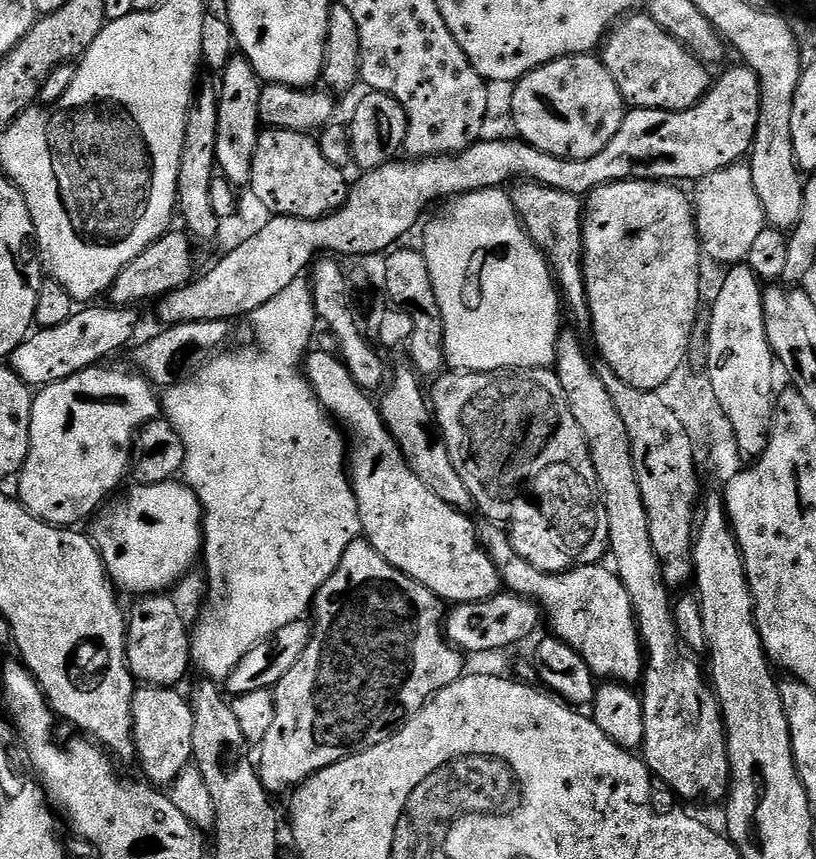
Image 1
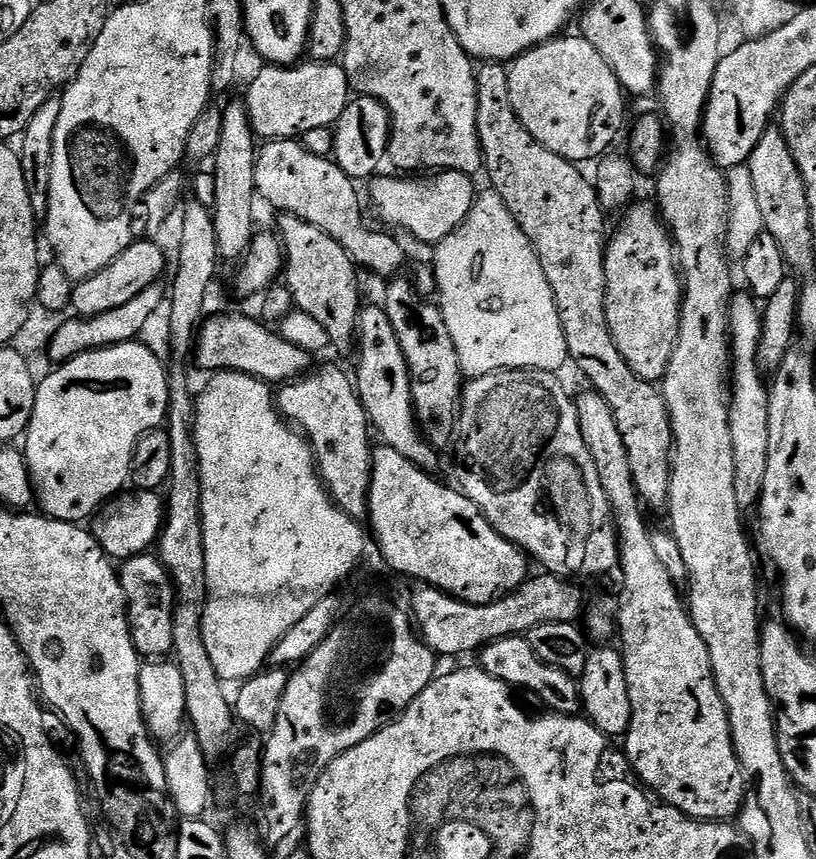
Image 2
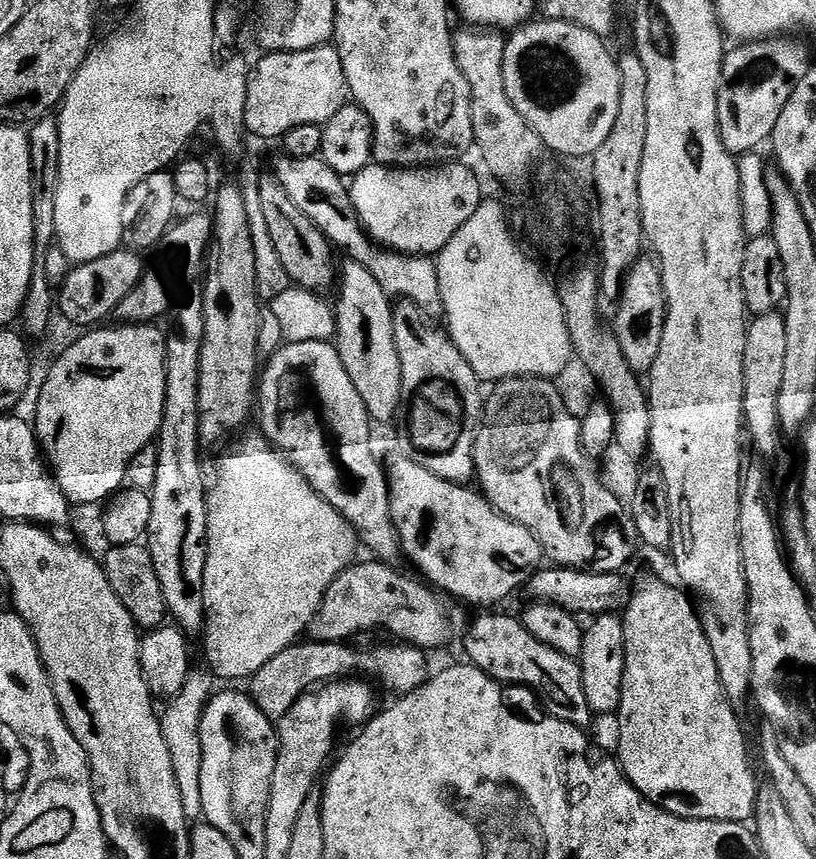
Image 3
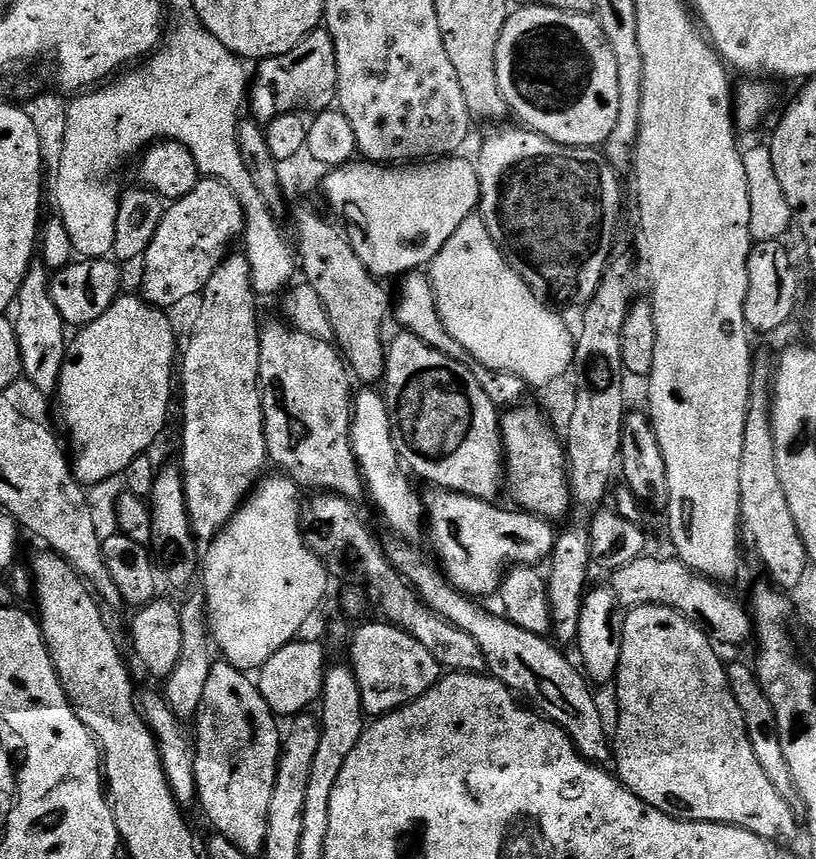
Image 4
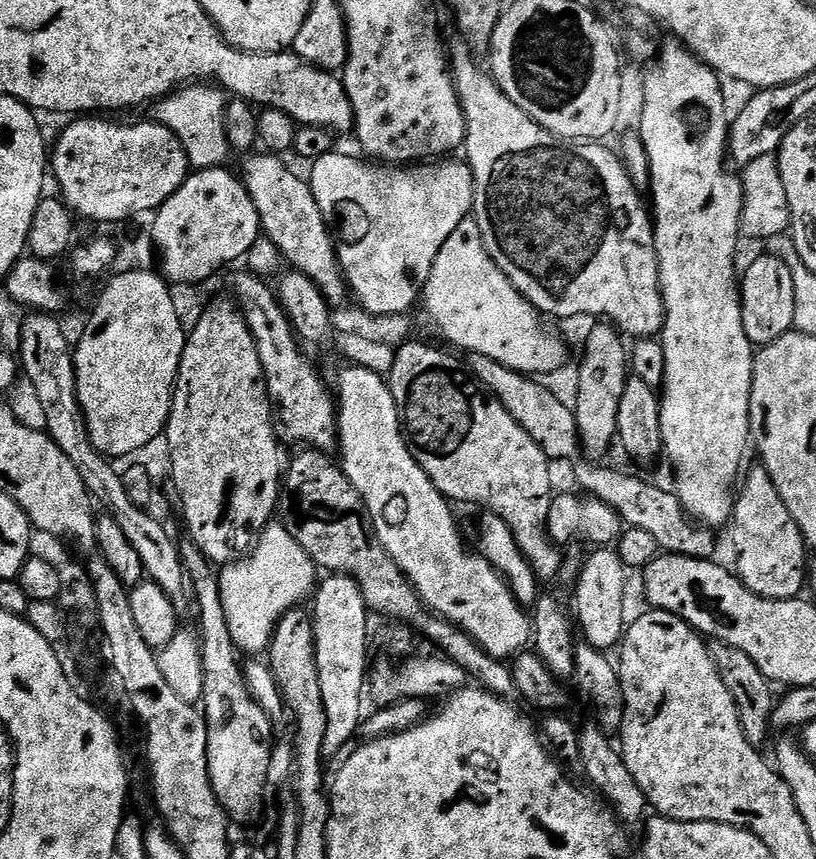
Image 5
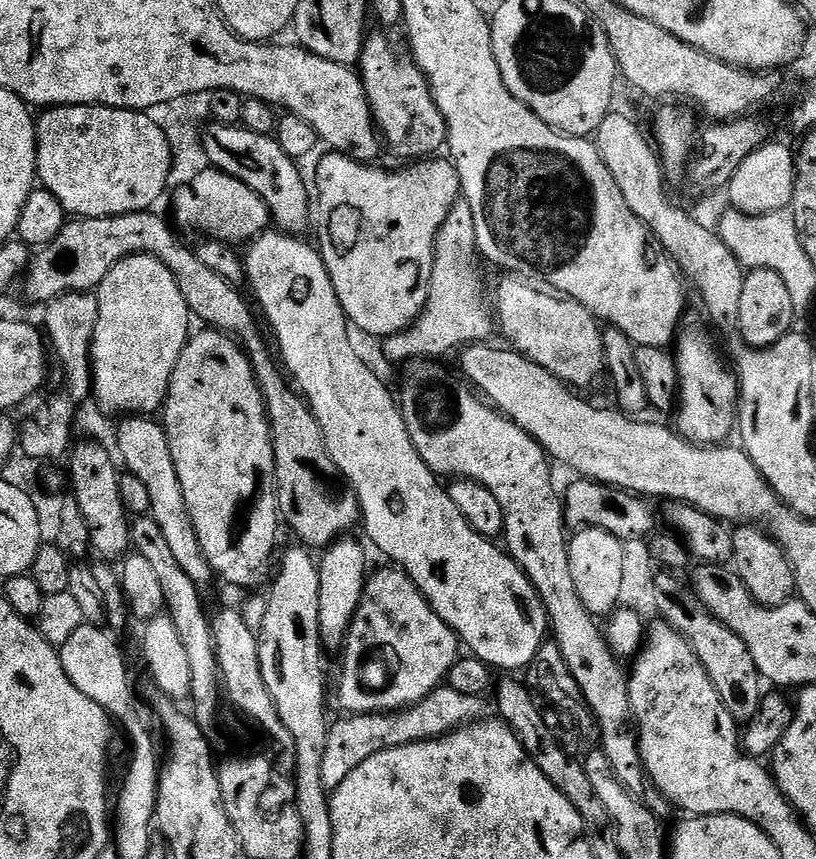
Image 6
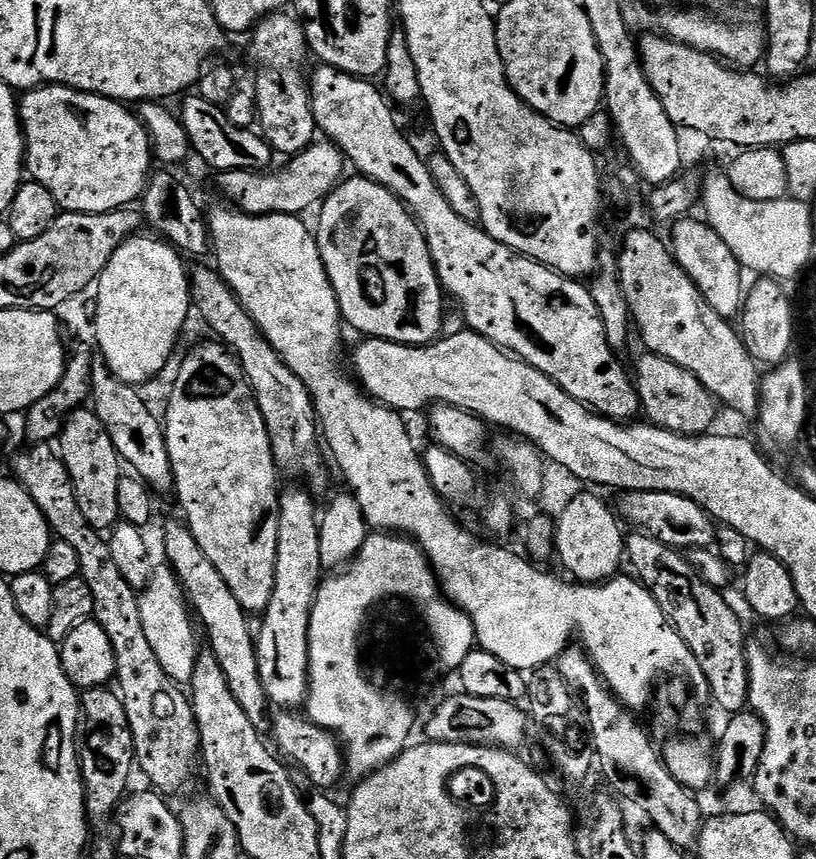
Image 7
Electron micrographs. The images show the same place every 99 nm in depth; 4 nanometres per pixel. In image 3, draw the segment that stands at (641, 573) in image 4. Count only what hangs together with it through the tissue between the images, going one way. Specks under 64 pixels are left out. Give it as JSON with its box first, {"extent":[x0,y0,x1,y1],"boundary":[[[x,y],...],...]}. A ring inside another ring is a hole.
{"extent":[526,566,632,618],"boundary":[[[559,566],[541,567],[526,585],[526,592],[532,595],[533,601],[553,604],[580,618],[623,613],[628,607],[628,599],[632,597],[632,590],[630,580],[628,584],[627,578],[620,572],[594,572]]]}

